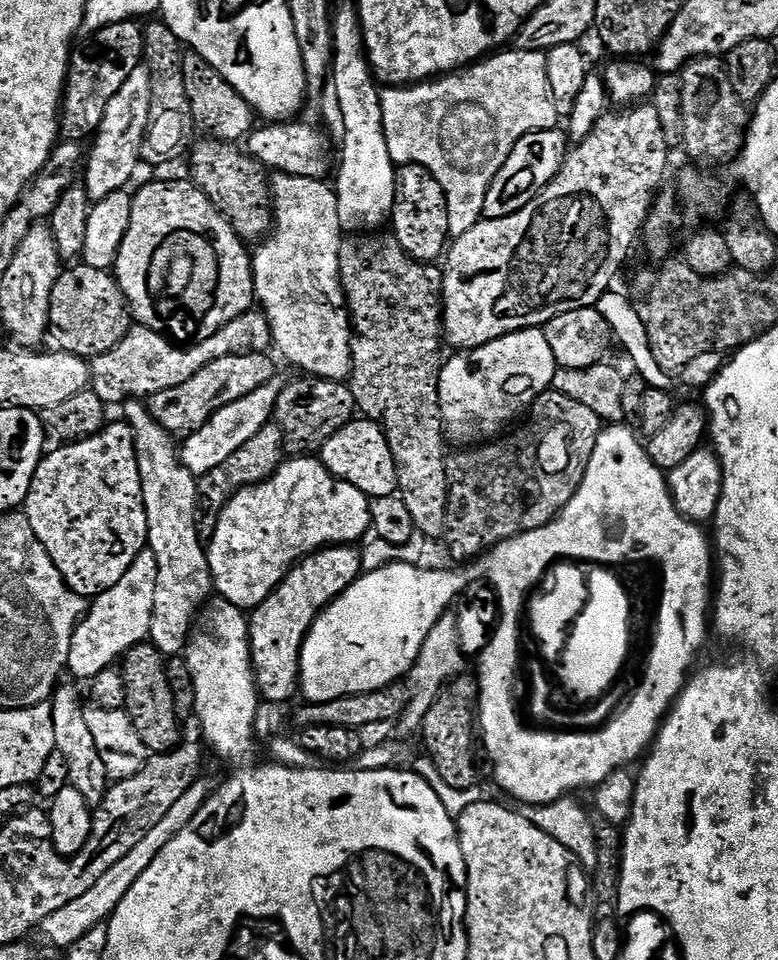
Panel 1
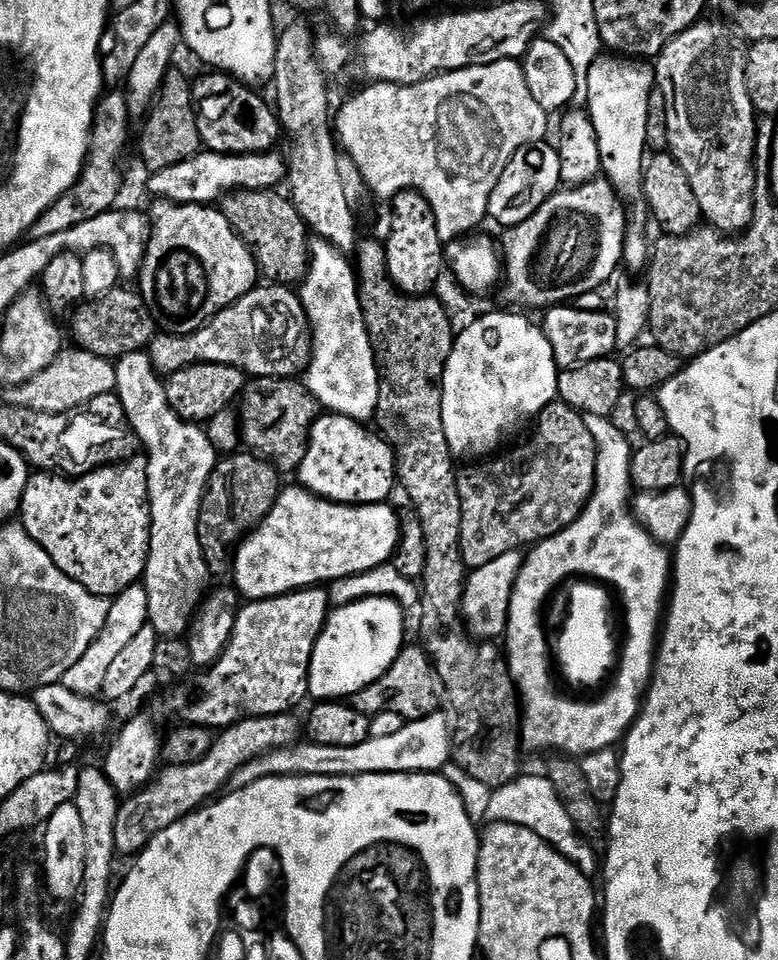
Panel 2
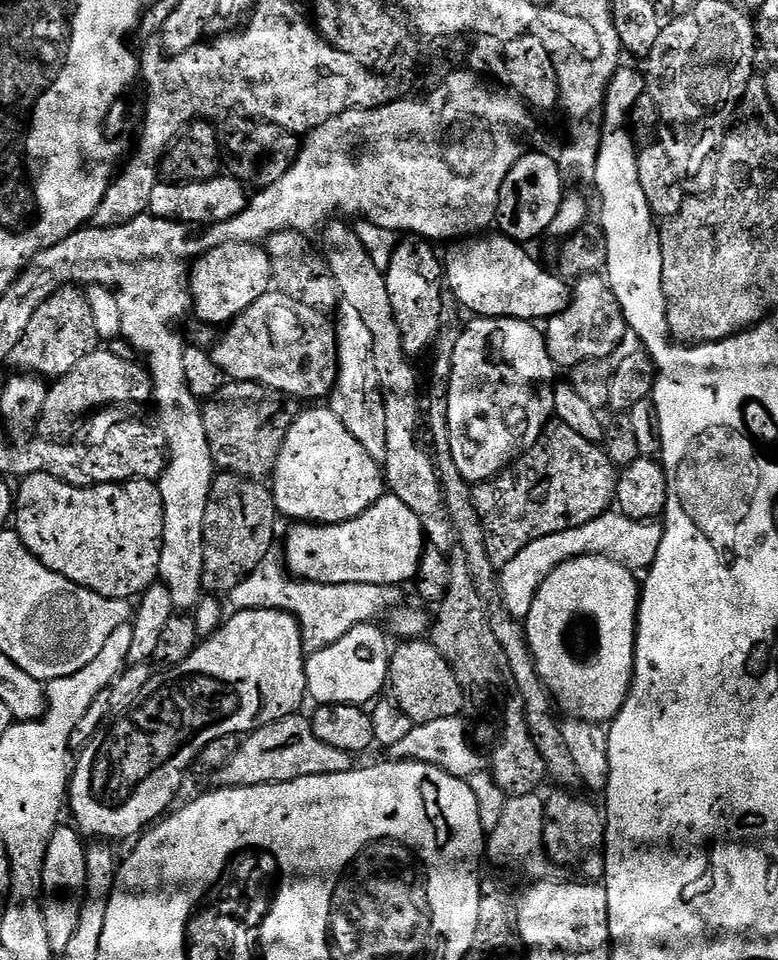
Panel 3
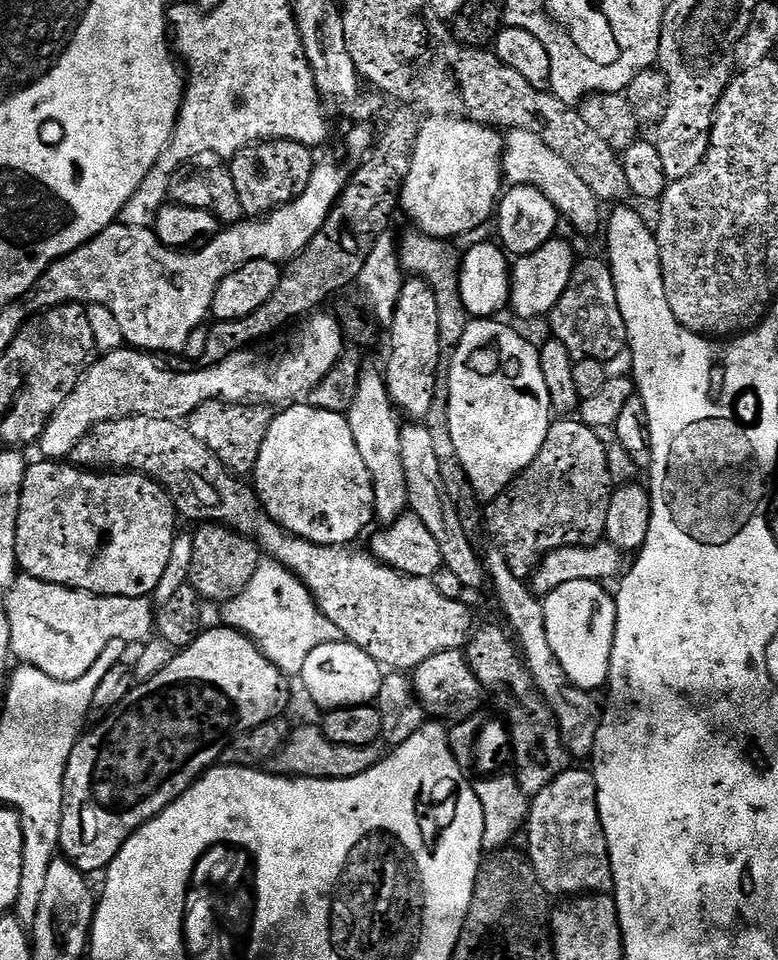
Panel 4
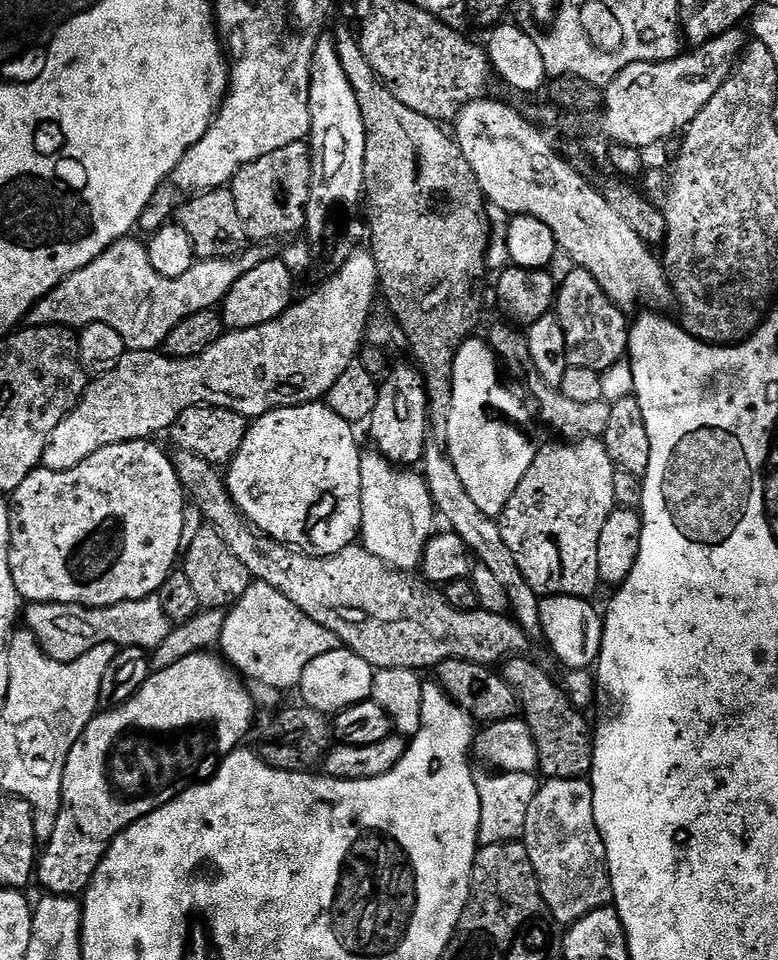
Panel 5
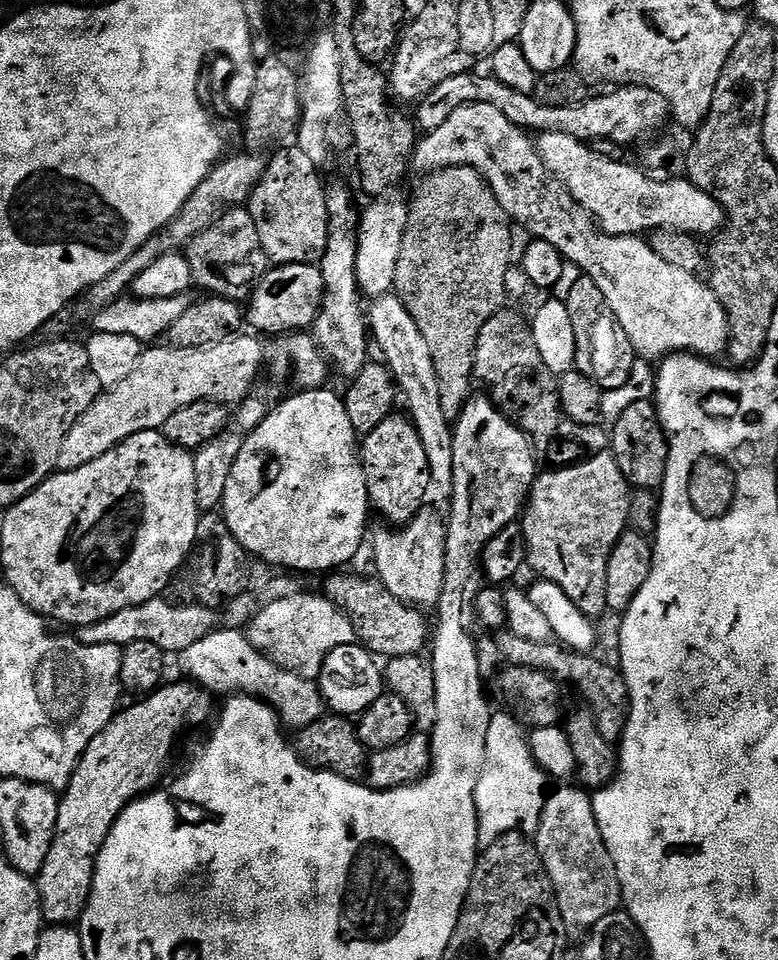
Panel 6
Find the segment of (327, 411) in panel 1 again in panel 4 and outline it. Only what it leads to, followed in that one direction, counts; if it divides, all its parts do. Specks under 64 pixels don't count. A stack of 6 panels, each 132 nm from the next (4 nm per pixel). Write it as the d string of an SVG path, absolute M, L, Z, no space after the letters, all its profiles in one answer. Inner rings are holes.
M207 400L187 416L186 427L232 475L248 478L256 471L258 454L262 450L262 442L266 442L273 415L273 409L269 405L259 402L226 404L223 400Z

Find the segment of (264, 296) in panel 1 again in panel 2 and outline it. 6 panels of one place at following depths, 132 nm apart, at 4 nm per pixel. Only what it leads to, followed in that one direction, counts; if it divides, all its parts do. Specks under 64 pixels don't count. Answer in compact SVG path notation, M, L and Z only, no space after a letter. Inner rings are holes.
M327 242L311 245L308 269L298 288L298 295L312 330L312 360L303 373L303 383L314 394L321 409L338 416L349 416L351 420L368 422L375 417L380 401L380 381L382 369L378 363L378 353L372 343L368 327L364 321L364 311L360 305L360 290L351 263L345 253Z

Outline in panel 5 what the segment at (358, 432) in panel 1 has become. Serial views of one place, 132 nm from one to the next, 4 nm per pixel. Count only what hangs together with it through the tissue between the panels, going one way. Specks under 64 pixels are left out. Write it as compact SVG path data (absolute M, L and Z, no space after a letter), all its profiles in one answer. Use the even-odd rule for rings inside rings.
M324 402L299 404L293 408L276 408L274 411L266 413L265 416L255 417L249 423L248 433L238 454L226 468L228 492L249 524L256 531L263 532L271 540L281 540L284 544L291 544L293 548L314 556L333 556L344 548L349 548L352 544L357 543L362 526L362 470L360 469L362 447L360 448L359 442L356 441L356 432L352 428L355 427L349 421L342 419L334 409L329 408Z

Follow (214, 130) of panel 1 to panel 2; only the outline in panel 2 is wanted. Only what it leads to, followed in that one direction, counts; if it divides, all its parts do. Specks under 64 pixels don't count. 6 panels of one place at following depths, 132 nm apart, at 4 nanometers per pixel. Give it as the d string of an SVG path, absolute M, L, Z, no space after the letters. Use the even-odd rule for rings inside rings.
M219 70L213 71L212 76L204 76L192 84L192 105L196 108L196 121L200 131L200 143L207 151L220 153L224 156L246 156L256 153L270 152L277 147L282 129L280 117L274 111L273 105L268 104L259 96L259 91L239 81L231 74Z

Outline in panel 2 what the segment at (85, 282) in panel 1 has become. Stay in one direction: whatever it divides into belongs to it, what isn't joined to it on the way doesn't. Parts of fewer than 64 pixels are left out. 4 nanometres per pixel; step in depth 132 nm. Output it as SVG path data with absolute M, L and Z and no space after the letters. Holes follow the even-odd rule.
M117 286L95 302L81 303L70 316L75 347L113 362L131 352L147 349L158 335L158 325L152 311L144 305L144 297L132 292Z

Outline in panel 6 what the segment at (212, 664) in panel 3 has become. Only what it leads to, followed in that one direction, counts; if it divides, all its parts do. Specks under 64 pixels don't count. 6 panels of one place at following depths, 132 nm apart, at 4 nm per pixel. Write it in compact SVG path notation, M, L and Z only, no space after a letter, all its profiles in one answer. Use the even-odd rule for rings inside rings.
M191 682L183 683L165 683L151 694L137 699L140 700L137 704L117 711L106 727L92 739L90 746L86 746L74 770L72 781L68 783L67 788L63 789L60 796L54 842L50 846L50 854L46 854L46 862L38 877L40 909L49 925L72 926L79 921L88 904L88 895L92 893L94 883L92 875L96 869L96 855L102 850L114 822L124 813L129 804L133 804L141 796L147 796L149 792L161 787L165 779L163 776L168 772L168 763L172 760L172 751L176 748L176 739L187 728L202 723L211 714L212 704L208 701L211 699L204 689Z

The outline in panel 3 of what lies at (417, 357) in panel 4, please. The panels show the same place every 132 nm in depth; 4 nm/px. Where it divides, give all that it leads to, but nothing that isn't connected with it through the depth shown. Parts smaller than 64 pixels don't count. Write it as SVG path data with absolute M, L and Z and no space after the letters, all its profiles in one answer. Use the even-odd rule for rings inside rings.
M423 238L401 239L393 250L388 268L384 270L386 290L390 290L390 306L394 306L402 346L412 358L416 358L419 352L427 353L435 345L445 311L445 265L432 248L435 247Z

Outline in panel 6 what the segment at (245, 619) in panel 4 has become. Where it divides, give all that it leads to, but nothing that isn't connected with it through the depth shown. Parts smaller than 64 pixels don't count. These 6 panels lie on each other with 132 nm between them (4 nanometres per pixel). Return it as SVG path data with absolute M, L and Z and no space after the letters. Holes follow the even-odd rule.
M301 594L270 602L262 614L253 618L246 629L248 641L268 660L306 680L319 681L326 658L338 646L357 643L351 619L326 596Z

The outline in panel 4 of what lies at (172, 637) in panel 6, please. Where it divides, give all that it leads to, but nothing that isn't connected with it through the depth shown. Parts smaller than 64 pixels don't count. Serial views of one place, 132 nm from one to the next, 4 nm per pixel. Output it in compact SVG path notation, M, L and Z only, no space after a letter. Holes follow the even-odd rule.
M23 574L17 575L8 592L6 618L10 624L12 656L18 658L20 664L33 664L35 668L42 670L42 674L62 682L82 678L82 674L86 674L86 670L90 670L90 666L98 662L98 654L102 654L102 650L106 650L110 642L121 640L126 646L136 643L139 645L147 641L154 632L154 604L147 596L95 596Z

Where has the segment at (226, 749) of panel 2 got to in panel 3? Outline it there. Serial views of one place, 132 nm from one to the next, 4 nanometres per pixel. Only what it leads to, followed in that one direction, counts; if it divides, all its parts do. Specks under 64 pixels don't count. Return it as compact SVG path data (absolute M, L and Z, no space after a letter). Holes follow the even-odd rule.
M307 715L283 716L269 724L264 724L241 739L237 753L228 764L215 773L217 785L226 788L245 788L259 784L281 784L298 778L310 778L322 774L342 774L354 767L353 753L337 750L326 742L321 742L314 734L311 719Z

